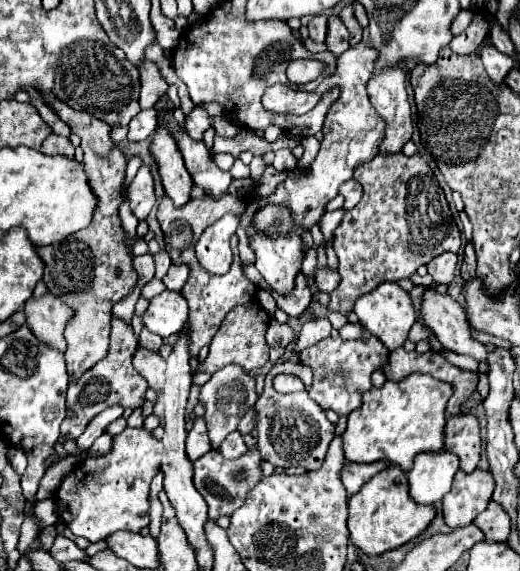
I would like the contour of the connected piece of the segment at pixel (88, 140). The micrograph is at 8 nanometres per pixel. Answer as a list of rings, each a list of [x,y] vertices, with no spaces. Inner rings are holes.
[[[39,92],[45,104],[71,128],[73,134],[81,138],[81,148],[85,154],[85,174],[89,178],[89,186],[97,198],[97,208],[93,212],[93,220],[87,228],[67,236],[59,244],[51,244],[47,248],[39,248],[37,254],[45,264],[43,280],[51,292],[55,292],[71,310],[73,318],[65,326],[67,340],[67,372],[71,380],[79,380],[89,368],[93,368],[99,360],[103,360],[109,352],[109,322],[111,308],[123,296],[127,296],[137,282],[137,274],[131,266],[133,256],[129,254],[123,242],[123,228],[119,220],[119,204],[123,200],[123,180],[127,160],[121,150],[109,138],[109,124],[103,120],[95,120],[87,112],[73,110],[65,102],[61,102],[51,92]]]

